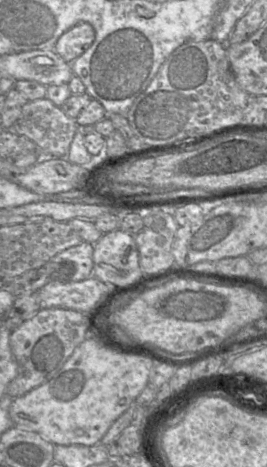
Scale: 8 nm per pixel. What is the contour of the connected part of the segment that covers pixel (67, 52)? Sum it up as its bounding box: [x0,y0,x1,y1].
[54,22,94,62]

